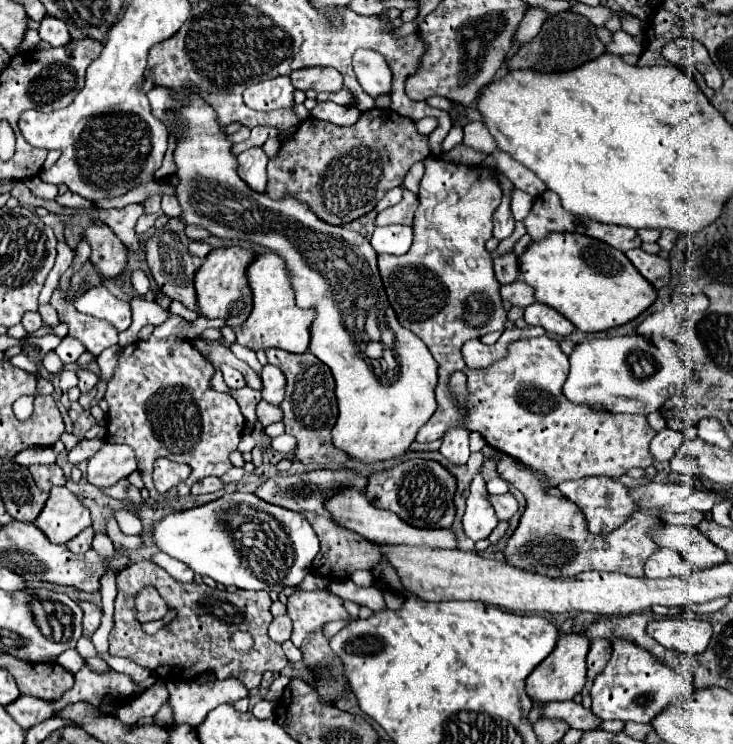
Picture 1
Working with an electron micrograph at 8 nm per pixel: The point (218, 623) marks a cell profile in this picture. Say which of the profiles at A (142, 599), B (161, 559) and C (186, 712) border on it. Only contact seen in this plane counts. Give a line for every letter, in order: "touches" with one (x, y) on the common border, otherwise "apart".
A: touches (156, 590)
B: touches (168, 573)
C: touches (236, 678)

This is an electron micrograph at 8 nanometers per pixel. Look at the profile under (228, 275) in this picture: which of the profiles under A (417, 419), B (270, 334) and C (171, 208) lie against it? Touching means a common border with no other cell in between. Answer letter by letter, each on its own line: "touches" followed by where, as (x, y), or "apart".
A: touches (249, 246)
B: touches (250, 290)
C: apart

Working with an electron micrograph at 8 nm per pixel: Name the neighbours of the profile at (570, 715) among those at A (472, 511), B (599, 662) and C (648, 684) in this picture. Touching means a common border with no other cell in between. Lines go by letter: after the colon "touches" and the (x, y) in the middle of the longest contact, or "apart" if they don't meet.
A: apart
B: apart
C: touches (595, 714)

